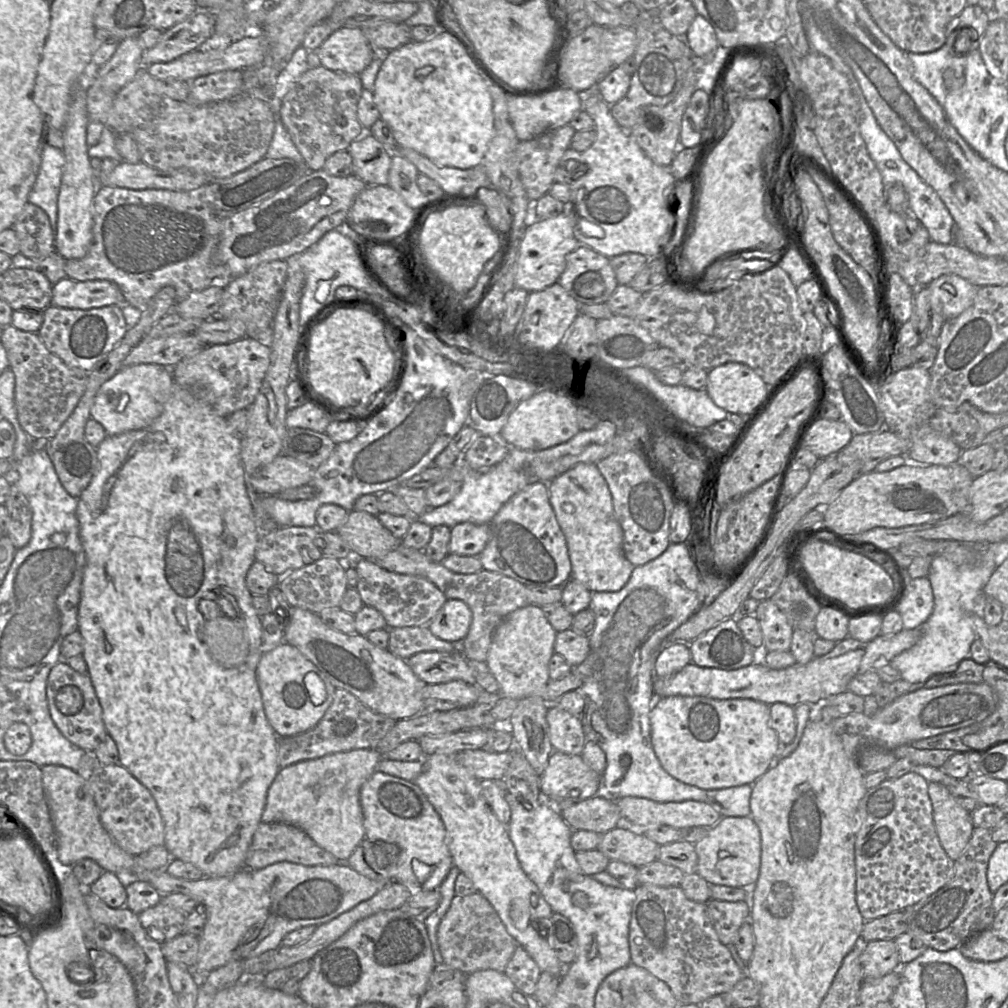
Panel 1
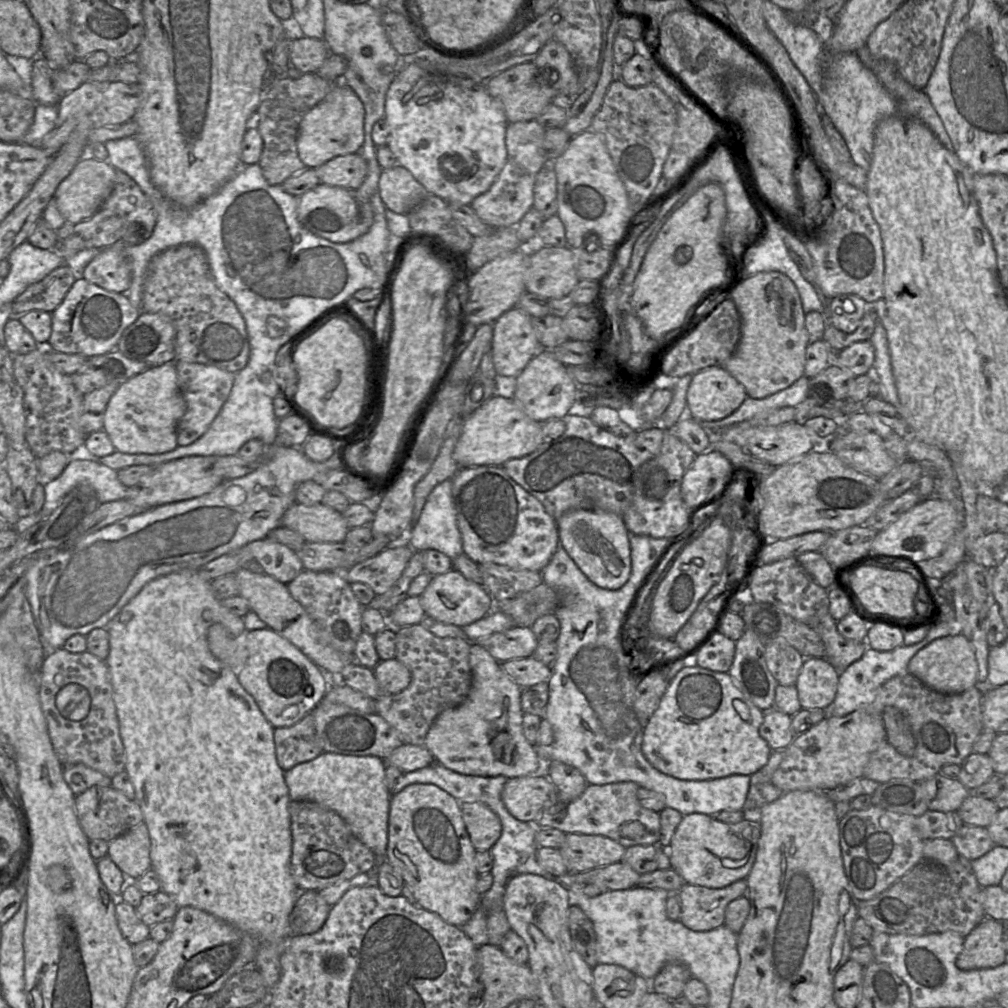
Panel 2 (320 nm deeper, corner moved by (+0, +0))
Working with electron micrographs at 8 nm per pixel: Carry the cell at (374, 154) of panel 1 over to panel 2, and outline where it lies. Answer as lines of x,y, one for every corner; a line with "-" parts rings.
360,153
337,156
315,170
319,184
357,190
367,175
367,162

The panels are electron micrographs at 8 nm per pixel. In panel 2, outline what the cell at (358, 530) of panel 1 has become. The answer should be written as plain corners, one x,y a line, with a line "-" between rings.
295,502
283,515
282,526
303,536
306,542
344,542
349,527
342,513
322,503
306,506

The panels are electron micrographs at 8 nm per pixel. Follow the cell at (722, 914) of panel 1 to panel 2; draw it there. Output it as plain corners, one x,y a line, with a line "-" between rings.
741,879
733,882
732,884
724,888
707,888
699,885
691,885
685,883
677,893
671,893
671,894
678,895
681,905
680,921
684,926
693,931
709,931
724,925
725,910
727,905
731,901
745,895
746,893
747,893
747,881
746,879

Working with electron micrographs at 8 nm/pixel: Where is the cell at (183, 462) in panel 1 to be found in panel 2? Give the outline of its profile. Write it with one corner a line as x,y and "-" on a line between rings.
183,569
158,577
147,583
120,612
108,623
108,667
113,700
115,703
119,734
125,750
125,770
135,790
135,800
143,813
150,836
151,869
160,880
161,891
173,898
178,907
191,906
206,911
232,924
243,932
257,937
259,948
254,964
271,991
281,973
280,957
292,936
289,916
300,893
291,872
292,834
289,814
289,790
285,783
285,771
276,758
274,727
266,720
254,698
238,682
238,671
248,657
245,645
249,632
243,619
223,607
214,596
211,581
201,578
198,569

